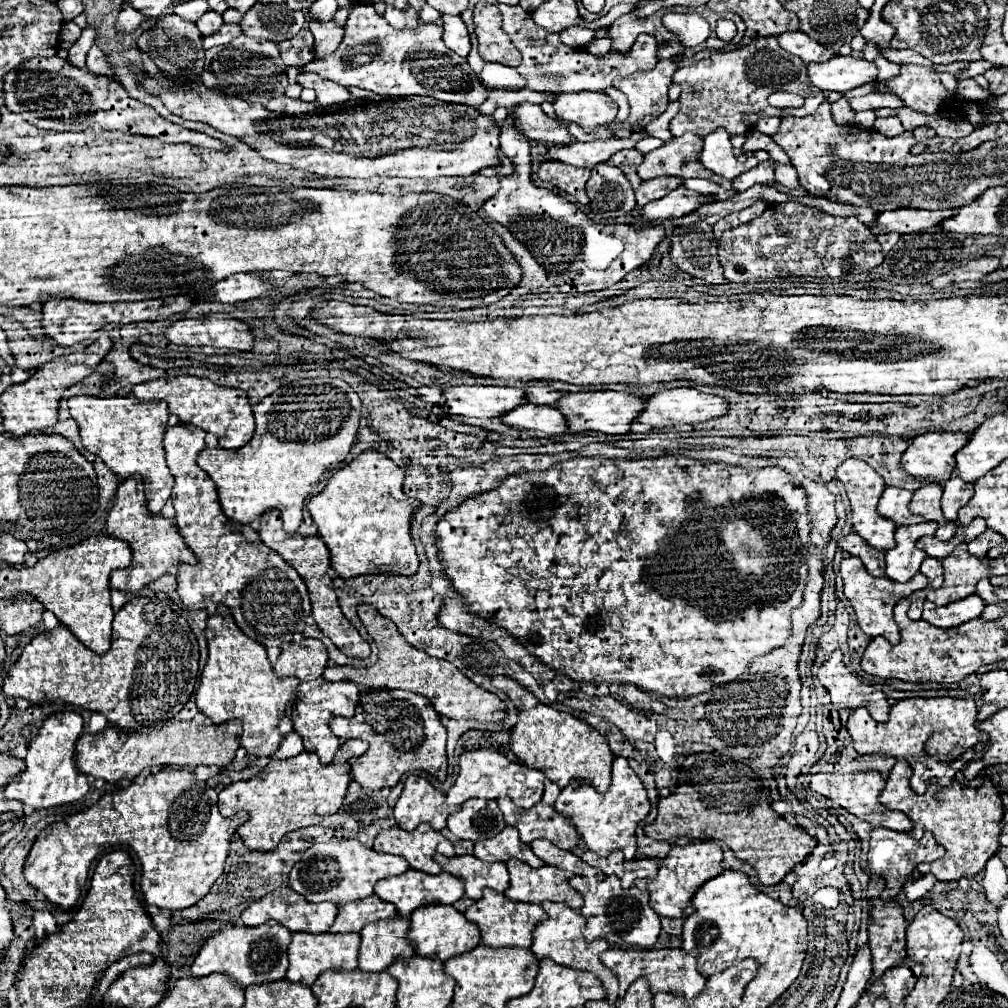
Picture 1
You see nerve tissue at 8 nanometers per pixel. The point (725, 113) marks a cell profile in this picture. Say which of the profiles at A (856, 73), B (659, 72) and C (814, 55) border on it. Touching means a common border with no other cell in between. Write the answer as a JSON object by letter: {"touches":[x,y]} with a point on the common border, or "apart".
{"A":{"touches":[810,81]},"B":{"touches":[673,74]},"C":{"touches":[789,52]}}

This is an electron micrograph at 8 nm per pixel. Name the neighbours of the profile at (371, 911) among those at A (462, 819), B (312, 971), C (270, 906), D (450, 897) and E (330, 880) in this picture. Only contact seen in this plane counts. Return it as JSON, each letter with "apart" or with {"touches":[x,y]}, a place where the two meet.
{"A":"apart","B":{"touches":[343,932]},"C":{"touches":[335,917]},"D":{"touches":[387,901]},"E":{"touches":[356,899]}}

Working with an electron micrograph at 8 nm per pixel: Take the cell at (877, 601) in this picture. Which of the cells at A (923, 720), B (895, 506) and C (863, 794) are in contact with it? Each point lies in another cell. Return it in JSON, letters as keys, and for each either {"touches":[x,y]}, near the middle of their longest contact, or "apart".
{"A":"apart","B":"apart","C":"apart"}

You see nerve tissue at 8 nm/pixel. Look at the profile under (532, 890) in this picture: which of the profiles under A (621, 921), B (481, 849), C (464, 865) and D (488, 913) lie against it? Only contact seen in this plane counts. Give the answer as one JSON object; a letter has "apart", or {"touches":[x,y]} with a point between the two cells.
{"A":{"touches":[582,900]},"B":{"touches":[524,862]},"C":{"touches":[508,877]},"D":{"touches":[519,901]}}

